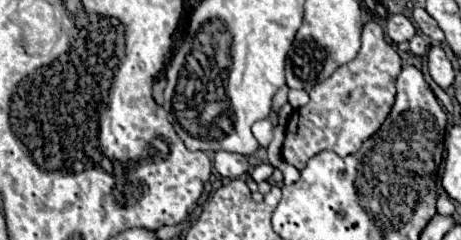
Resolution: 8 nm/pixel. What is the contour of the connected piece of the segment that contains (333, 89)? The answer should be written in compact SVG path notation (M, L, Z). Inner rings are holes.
M369 21L363 27L357 57L351 63L341 65L329 79L315 85L309 91L311 101L291 115L283 143L283 159L297 169L303 169L313 155L327 149L335 151L339 157L359 151L361 143L381 127L393 107L395 77L401 71L399 61L397 51L385 43L383 29Z

